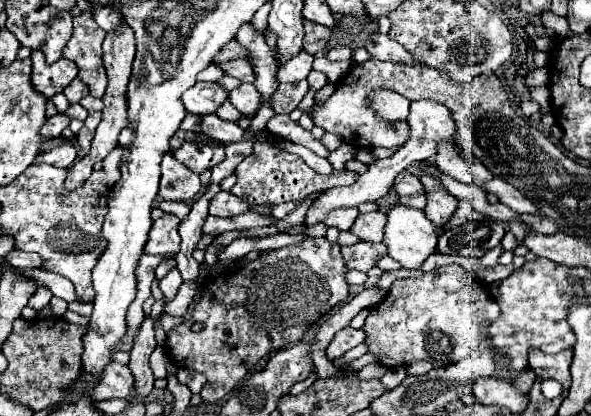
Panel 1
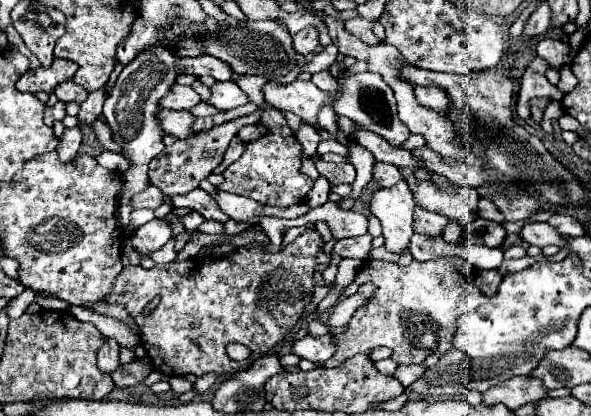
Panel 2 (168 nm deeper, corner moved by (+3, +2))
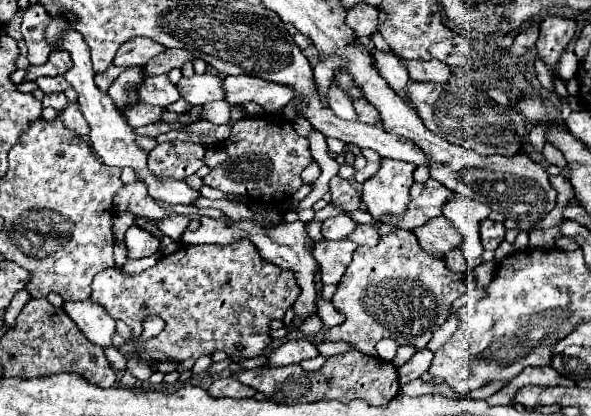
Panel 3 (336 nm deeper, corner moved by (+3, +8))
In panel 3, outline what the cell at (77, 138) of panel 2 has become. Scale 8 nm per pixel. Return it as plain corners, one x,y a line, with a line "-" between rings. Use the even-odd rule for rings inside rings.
68,104
60,112
60,116
62,116
62,122
66,124
66,128
70,128
72,132
76,132
78,136
86,136
90,132
90,126
86,124
82,112
78,110
78,104

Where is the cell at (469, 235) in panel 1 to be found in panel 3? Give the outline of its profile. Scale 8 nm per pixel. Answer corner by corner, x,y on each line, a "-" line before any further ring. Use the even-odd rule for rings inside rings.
482,220
480,224
480,238
482,238
482,246
484,250
496,250
500,246
500,242
504,240
506,228
502,222
492,222
492,220

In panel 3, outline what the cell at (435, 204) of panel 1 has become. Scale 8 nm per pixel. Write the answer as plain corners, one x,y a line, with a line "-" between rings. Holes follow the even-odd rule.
444,216
432,218
424,226
414,228
412,232
418,236
420,246
434,256
444,256
444,252
448,252
450,248
460,244
458,230

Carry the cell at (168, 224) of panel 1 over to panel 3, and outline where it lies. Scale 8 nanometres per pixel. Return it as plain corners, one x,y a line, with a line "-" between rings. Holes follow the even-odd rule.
134,224
126,232
126,246
128,246
128,258
144,258
158,252
160,238

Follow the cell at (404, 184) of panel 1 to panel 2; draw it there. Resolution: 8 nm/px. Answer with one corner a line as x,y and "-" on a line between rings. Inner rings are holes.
376,162
374,170
372,170
372,178
376,178
378,186
388,188
388,186
394,186
402,178
402,174
400,174
400,170
394,164
380,164
380,162

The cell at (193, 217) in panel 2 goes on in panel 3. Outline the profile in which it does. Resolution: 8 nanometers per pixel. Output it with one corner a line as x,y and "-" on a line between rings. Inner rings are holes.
144,182
122,186
122,190
114,196
114,206
116,210
128,210
136,216
154,220
162,220
168,216
168,210
148,194
148,186

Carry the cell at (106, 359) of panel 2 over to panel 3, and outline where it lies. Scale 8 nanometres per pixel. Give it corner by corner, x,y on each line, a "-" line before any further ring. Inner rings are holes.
82,300
82,302
64,302
64,310
92,344
100,348
112,344
116,322
104,312
104,308
100,308
92,300

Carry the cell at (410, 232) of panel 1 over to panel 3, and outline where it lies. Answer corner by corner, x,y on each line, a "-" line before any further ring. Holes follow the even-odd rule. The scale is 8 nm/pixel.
382,158
378,174
362,186
362,202
372,218
384,224
394,224
394,220
400,220
406,214
414,170
414,164

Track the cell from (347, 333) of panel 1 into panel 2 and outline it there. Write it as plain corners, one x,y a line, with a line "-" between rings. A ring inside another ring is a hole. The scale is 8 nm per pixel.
324,334
324,336
316,336
316,338
314,336
304,336
302,340
294,342
292,354
296,354
298,358
306,358
306,360
324,364
334,354
332,334

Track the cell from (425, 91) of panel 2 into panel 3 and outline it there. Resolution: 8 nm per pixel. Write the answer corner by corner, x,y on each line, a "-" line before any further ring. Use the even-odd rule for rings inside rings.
402,60
410,72
410,80
446,84
450,78
450,66
442,64
440,60

